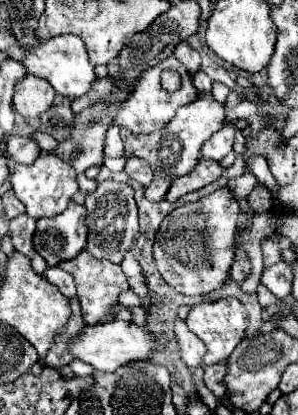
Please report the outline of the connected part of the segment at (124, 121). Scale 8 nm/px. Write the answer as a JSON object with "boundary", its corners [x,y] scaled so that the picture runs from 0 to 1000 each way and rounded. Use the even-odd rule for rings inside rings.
{"boundary":[[[564,137],[564,142],[550,142],[544,152],[530,152],[523,161],[490,166],[490,171],[456,190],[443,219],[430,224],[430,239],[403,248],[396,272],[389,272],[376,301],[369,301],[362,316],[356,316],[349,373],[356,373],[356,378],[403,378],[403,373],[409,373],[416,340],[409,340],[409,330],[403,330],[403,306],[423,306],[423,311],[443,316],[450,325],[463,325],[463,320],[517,320],[517,316],[530,316],[530,311],[544,311],[544,306],[557,306],[557,301],[570,296],[570,287],[591,277],[591,263],[597,263],[597,258],[611,258],[611,253],[624,253],[624,248],[644,248],[658,234],[664,234],[664,219],[651,214],[644,195],[638,195],[638,176],[624,171],[624,161],[617,161],[591,137]],[[550,166],[584,166],[584,171],[604,176],[611,205],[604,205],[597,219],[570,224],[570,219],[557,219],[557,214],[537,205],[537,176],[544,176]]]}

